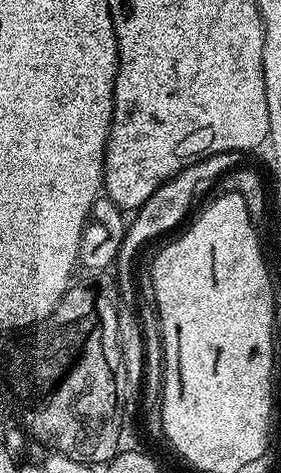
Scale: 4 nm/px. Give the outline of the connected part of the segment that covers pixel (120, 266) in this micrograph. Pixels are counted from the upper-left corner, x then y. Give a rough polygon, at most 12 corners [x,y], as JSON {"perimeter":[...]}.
{"perimeter":[[219,152],[172,176],[124,229],[114,253],[128,278],[155,236],[185,223],[203,184],[242,160]]}

